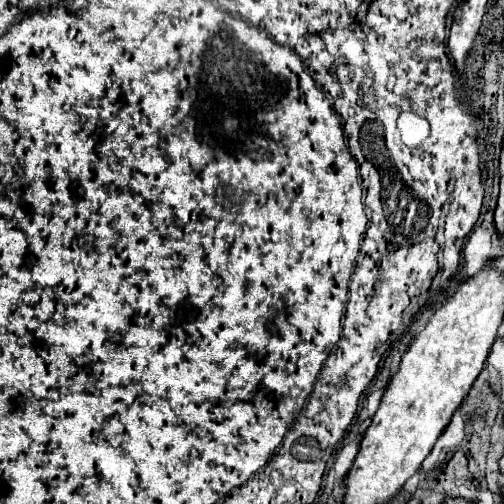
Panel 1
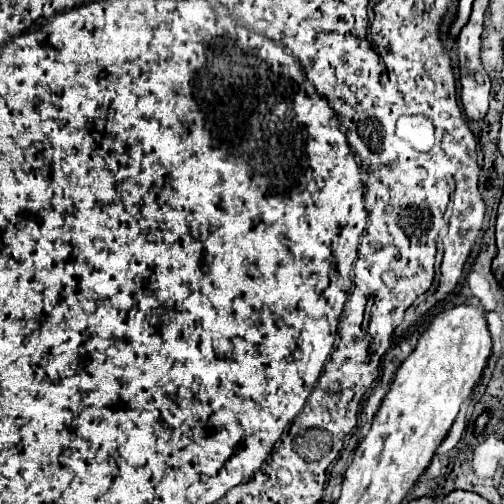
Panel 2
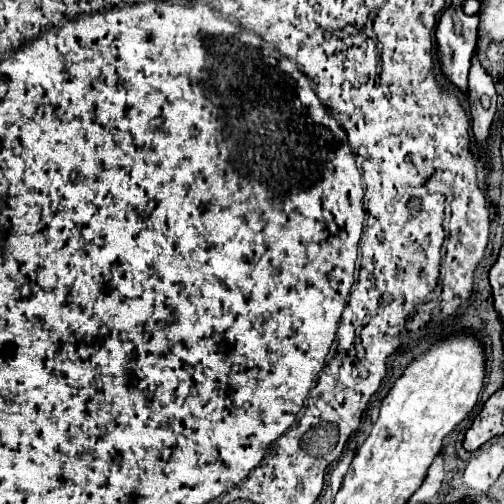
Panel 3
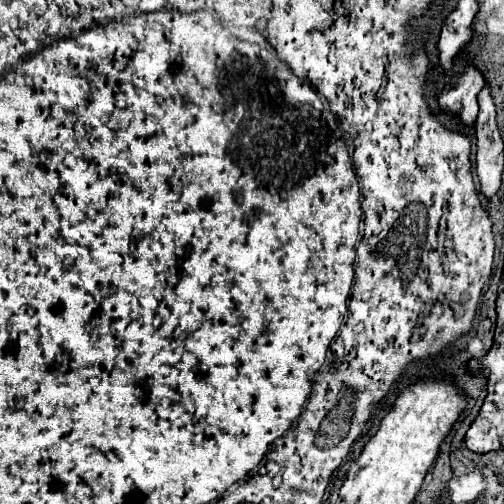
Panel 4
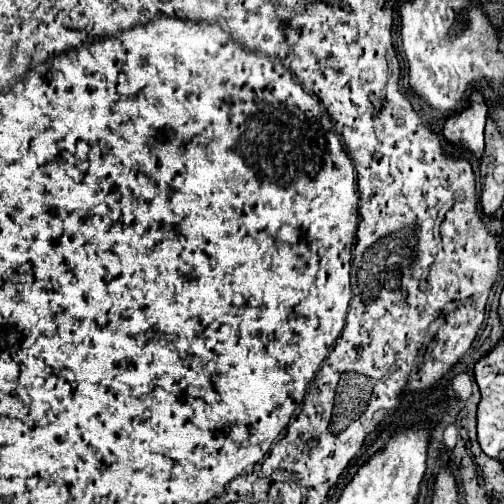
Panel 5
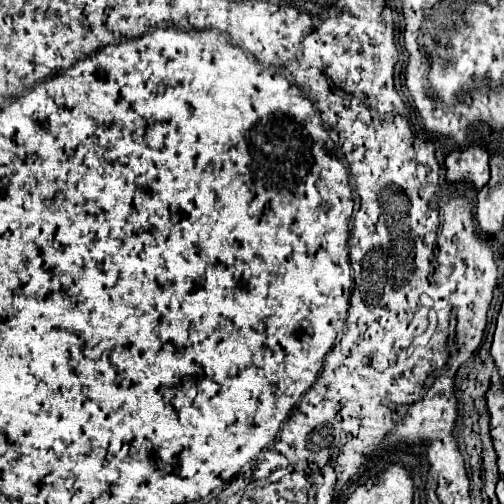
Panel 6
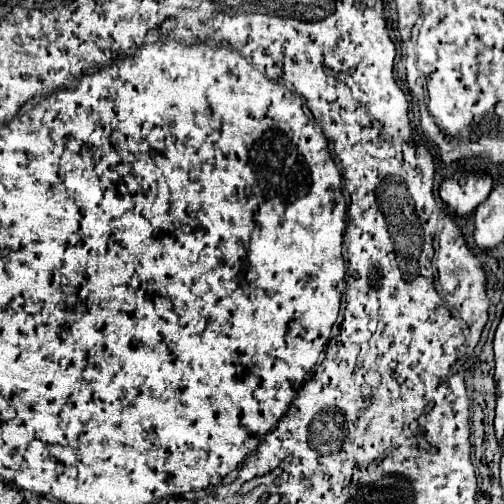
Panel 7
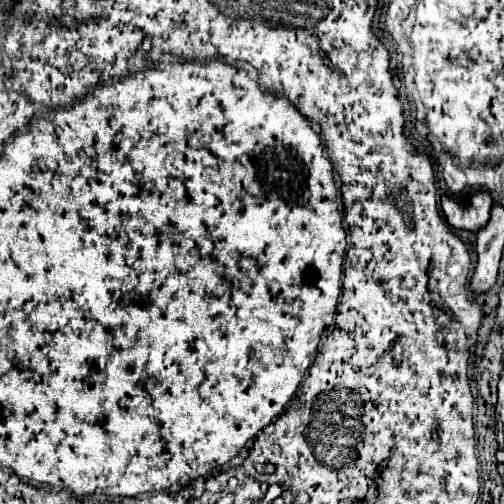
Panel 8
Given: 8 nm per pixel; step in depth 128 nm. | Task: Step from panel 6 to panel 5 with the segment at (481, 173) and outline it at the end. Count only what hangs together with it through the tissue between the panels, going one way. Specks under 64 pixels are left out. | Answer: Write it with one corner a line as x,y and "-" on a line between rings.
474,90
468,100
468,106
446,118
444,124
446,140
470,148
474,156
480,158
484,152
486,114
488,114
488,106
484,102
484,96
480,90

